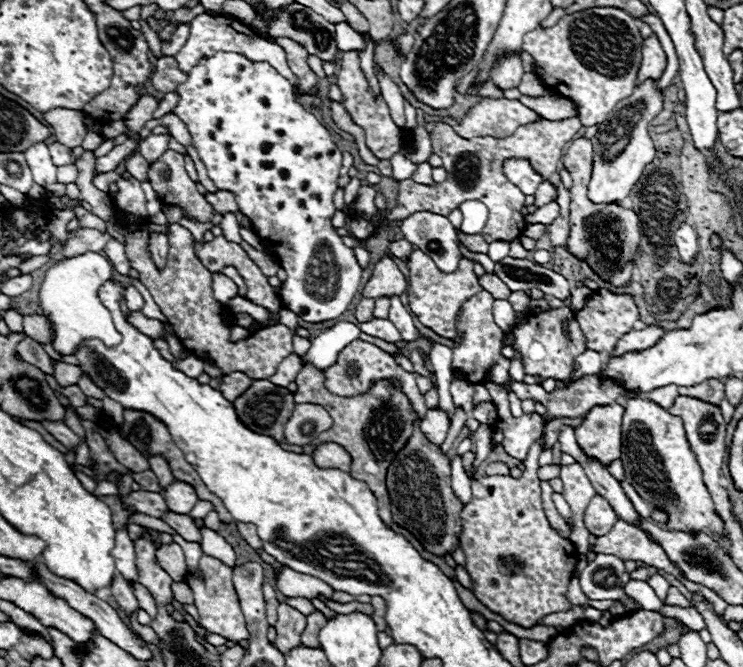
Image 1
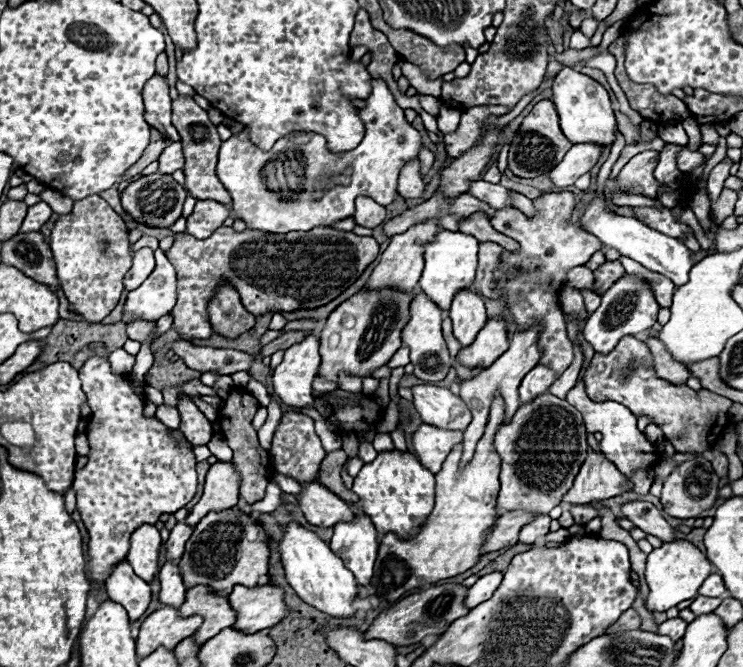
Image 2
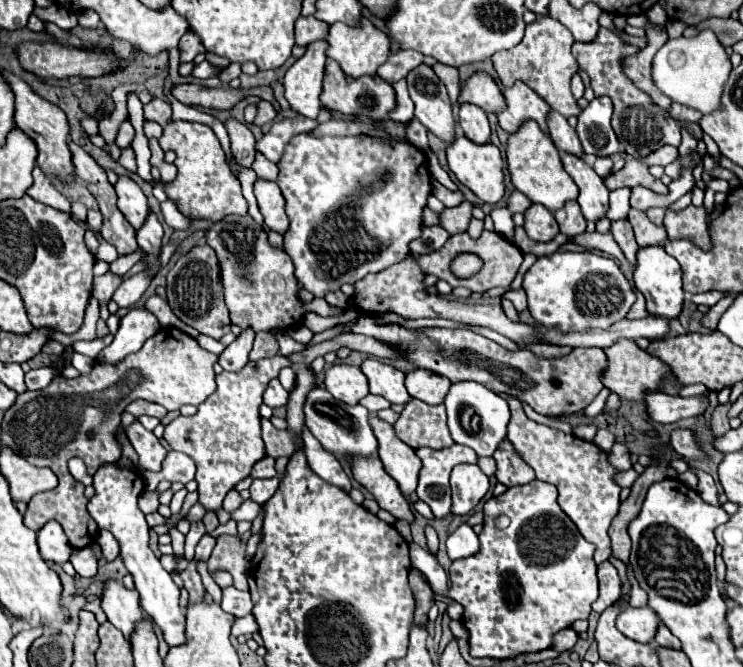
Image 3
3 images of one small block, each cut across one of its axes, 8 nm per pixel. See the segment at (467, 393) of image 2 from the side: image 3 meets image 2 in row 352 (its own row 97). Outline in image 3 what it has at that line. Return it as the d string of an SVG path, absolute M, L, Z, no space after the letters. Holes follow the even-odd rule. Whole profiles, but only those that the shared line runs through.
M514 82L514 86L506 88L502 94L506 98L506 108L498 114L498 124L502 130L512 134L524 120L532 118L544 132L548 132L546 116L550 106L532 88L528 88L524 82Z

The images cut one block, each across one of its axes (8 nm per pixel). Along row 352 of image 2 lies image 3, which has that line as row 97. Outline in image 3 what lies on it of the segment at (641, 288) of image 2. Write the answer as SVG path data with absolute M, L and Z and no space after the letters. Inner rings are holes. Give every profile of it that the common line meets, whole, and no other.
M594 98L588 108L578 116L576 134L580 138L584 154L590 156L614 156L620 152L620 142L610 126L612 102L610 98Z

